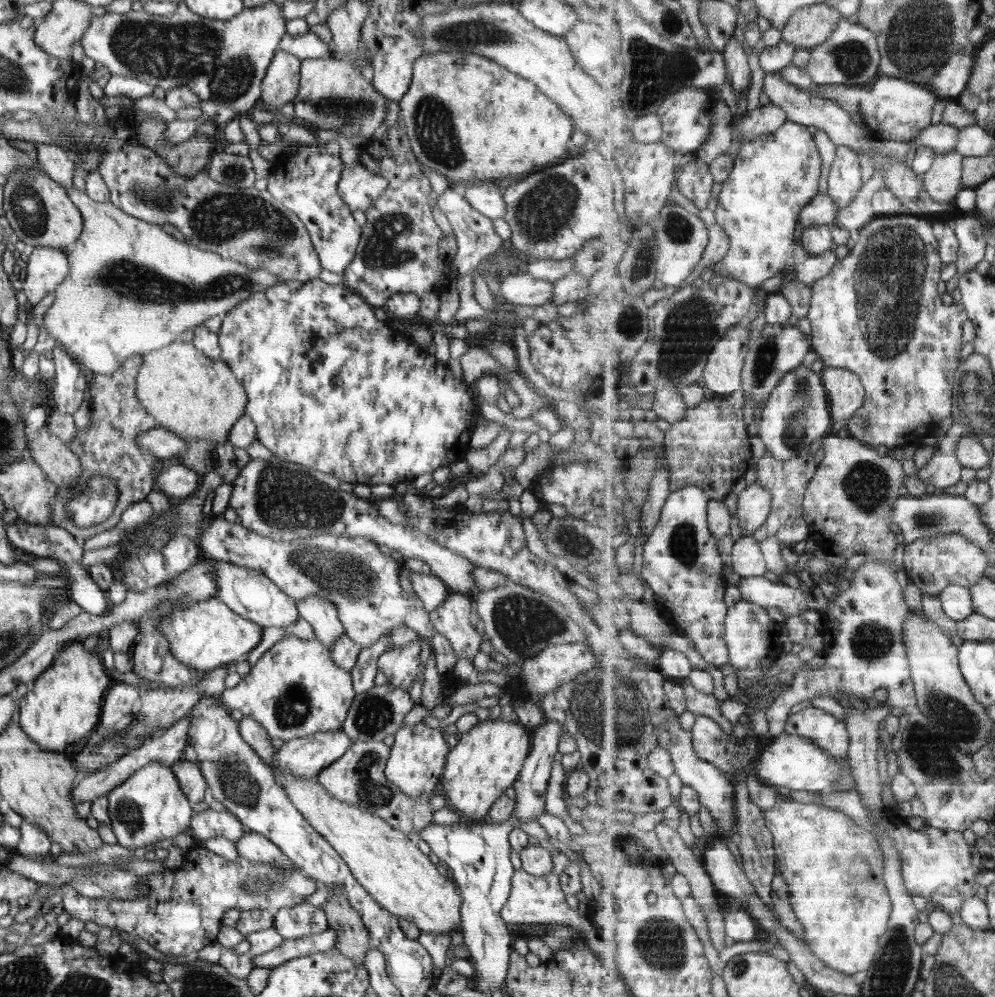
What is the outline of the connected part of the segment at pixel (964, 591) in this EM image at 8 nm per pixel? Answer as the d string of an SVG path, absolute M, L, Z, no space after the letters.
M950 584L939 598L947 615L956 622L967 620L978 612L971 588L962 584Z

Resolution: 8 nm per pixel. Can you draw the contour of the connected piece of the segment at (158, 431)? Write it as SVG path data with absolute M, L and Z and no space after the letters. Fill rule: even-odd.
M162 427L150 428L135 440L142 451L151 452L158 459L182 456L187 449L187 443L177 434Z

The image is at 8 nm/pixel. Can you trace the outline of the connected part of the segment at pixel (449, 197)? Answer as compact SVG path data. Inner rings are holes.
M449 186L435 200L429 199L430 205L433 207L435 202L435 206L446 216L451 227L454 229L453 232L456 235L458 251L452 263L453 270L455 271L454 274L458 274L458 277L465 274L470 275L474 270L480 269L486 258L499 251L504 243L502 238L495 232L492 220L480 214L475 208L472 208L464 198L463 192L464 189L461 187Z

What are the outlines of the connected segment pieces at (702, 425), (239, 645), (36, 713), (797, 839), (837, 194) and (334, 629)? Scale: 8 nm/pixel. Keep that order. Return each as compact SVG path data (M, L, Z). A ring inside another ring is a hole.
M715 393L698 406L688 407L687 417L672 424L666 432L667 452L674 470L674 480L682 480L684 488L705 488L713 499L735 499L734 488L746 480L746 472L753 468L754 448L750 440L751 428L744 420L742 404L746 396Z
M217 597L203 602L194 601L192 606L171 613L158 624L158 631L166 637L169 650L175 655L177 661L197 672L236 664L244 660L244 656L247 656L262 640L263 628L239 616Z
M82 640L65 644L54 657L50 666L34 681L34 687L28 689L28 693L20 698L20 717L18 718L20 728L42 750L62 753L66 746L78 742L86 734L96 730L104 696L112 683L113 679L104 667L97 652L84 649Z
M783 796L765 813L768 826L775 834L779 868L790 883L792 902L800 920L806 925L807 940L812 950L836 970L850 974L870 970L881 950L881 938L889 931L894 908L885 877L887 858L878 835L866 830L843 810Z
M838 146L838 156L832 165L828 192L839 202L842 208L852 201L865 187L862 156L850 146Z
M308 596L306 600L296 603L300 617L314 629L315 639L329 648L345 633L338 618L338 611L330 600L322 600L322 596Z

